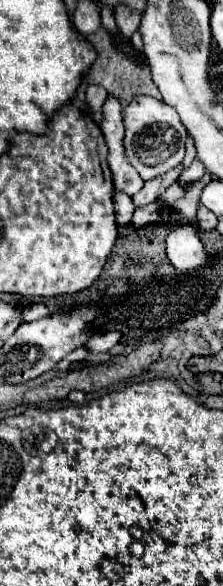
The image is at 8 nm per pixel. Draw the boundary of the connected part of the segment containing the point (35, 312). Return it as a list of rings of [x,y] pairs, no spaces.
[[[34,304],[30,308],[24,308],[24,322],[34,322],[44,316],[48,316],[48,308],[44,304]]]

